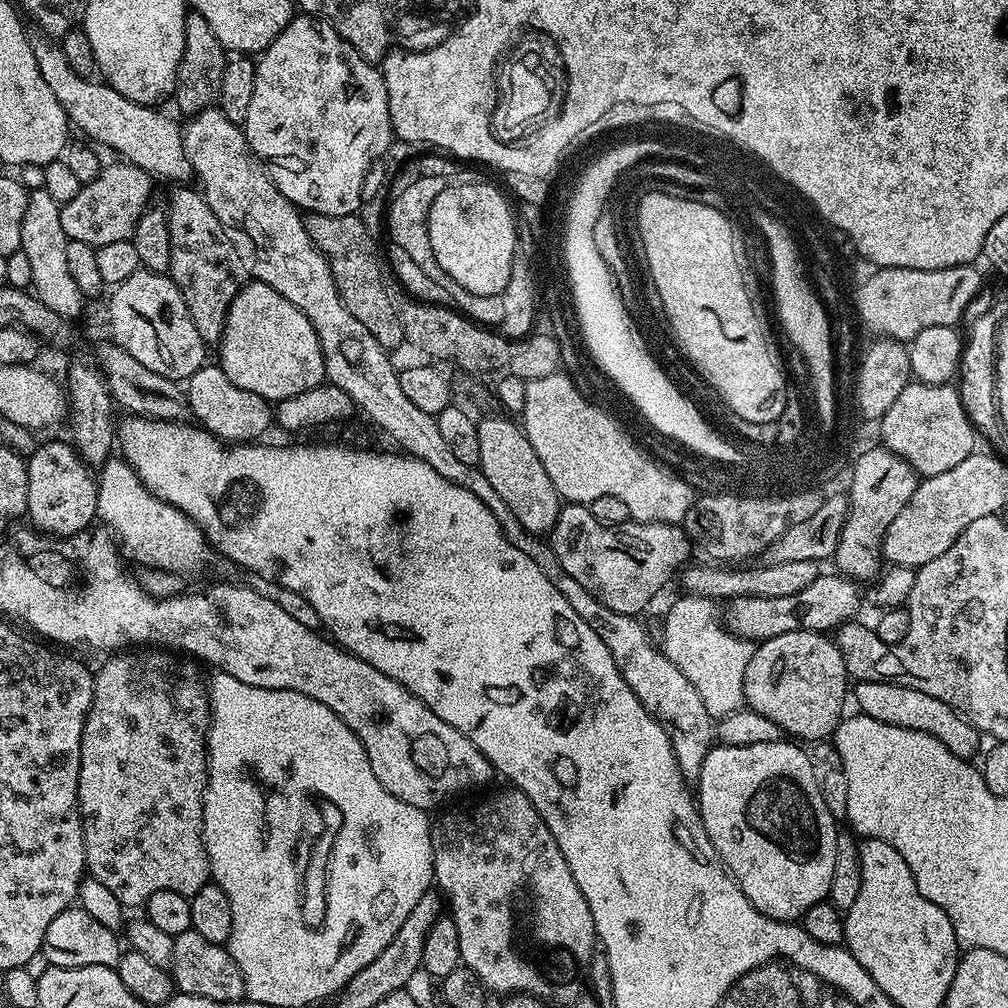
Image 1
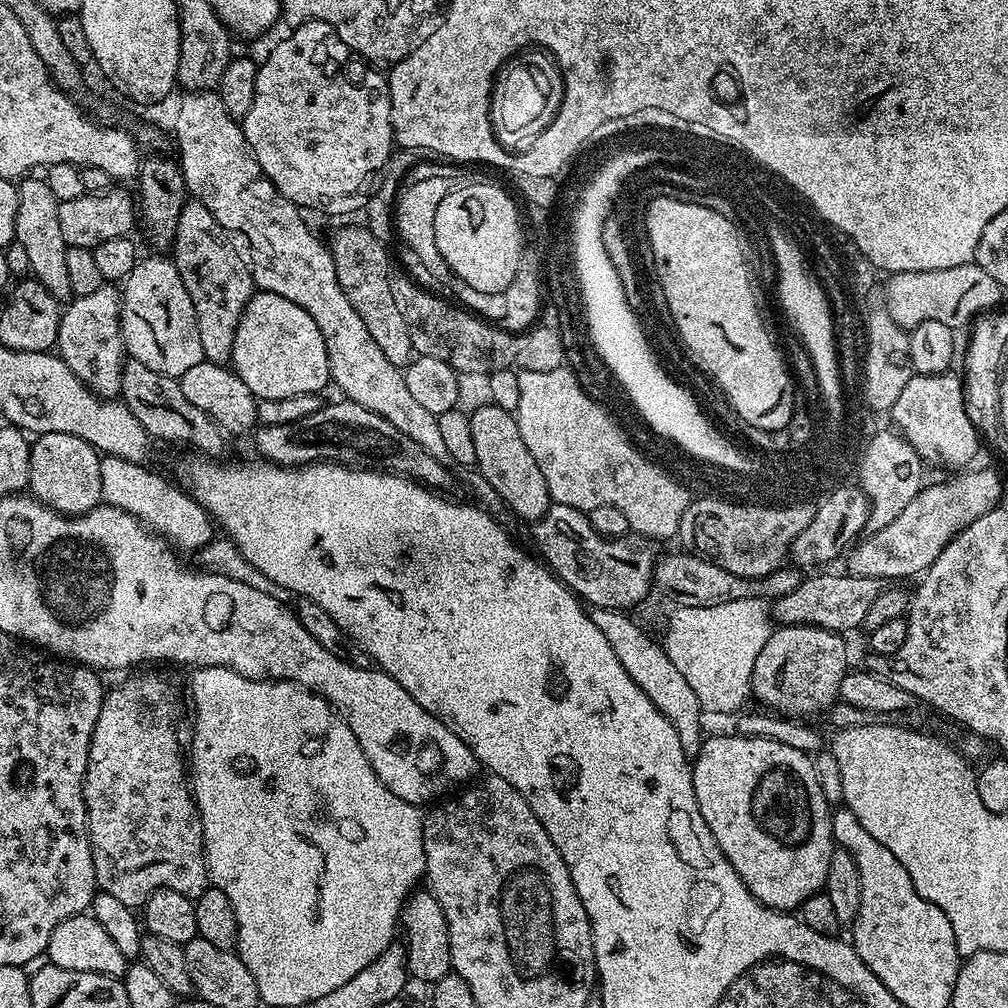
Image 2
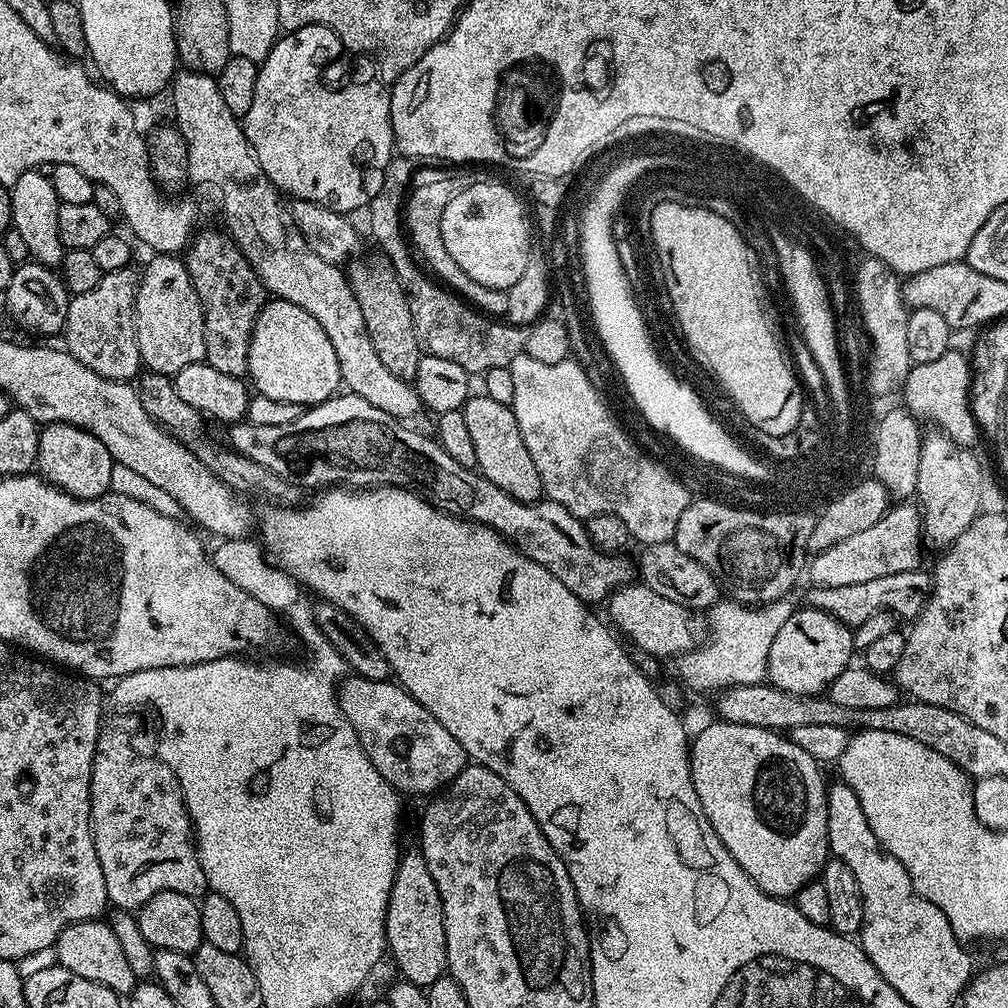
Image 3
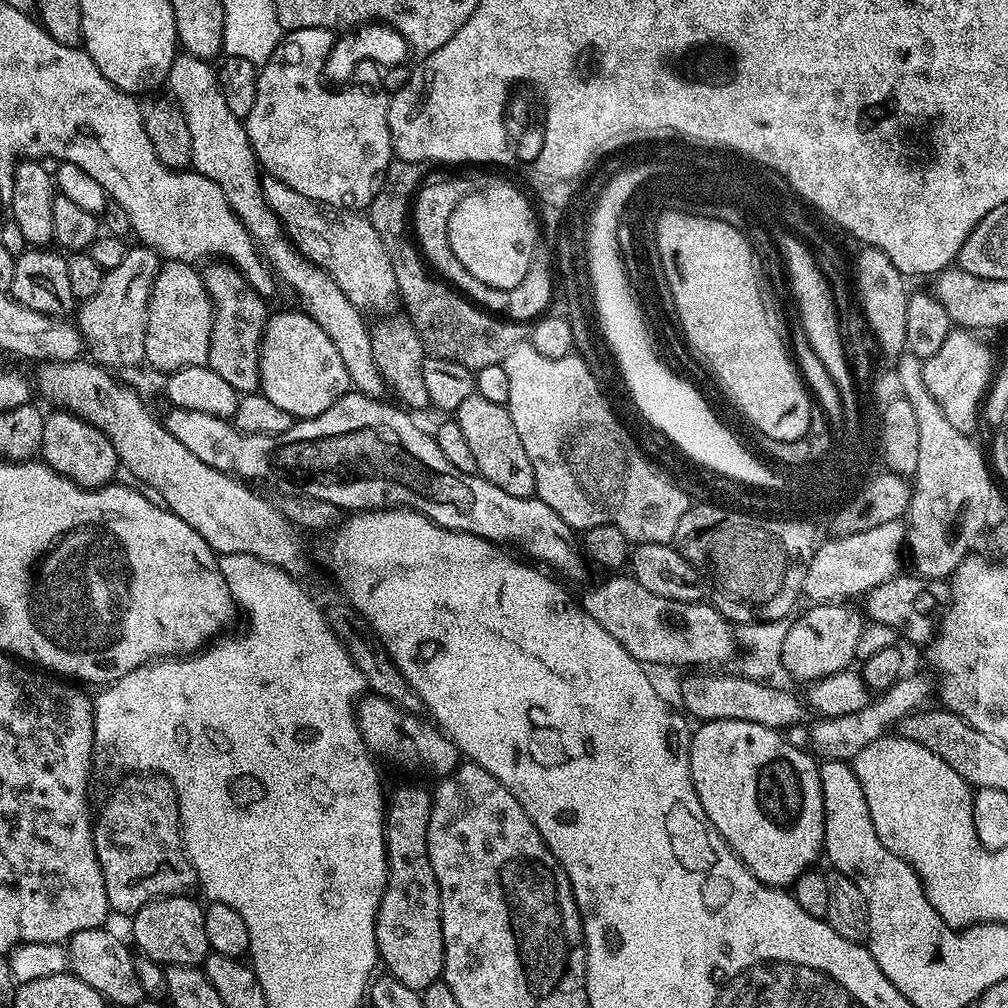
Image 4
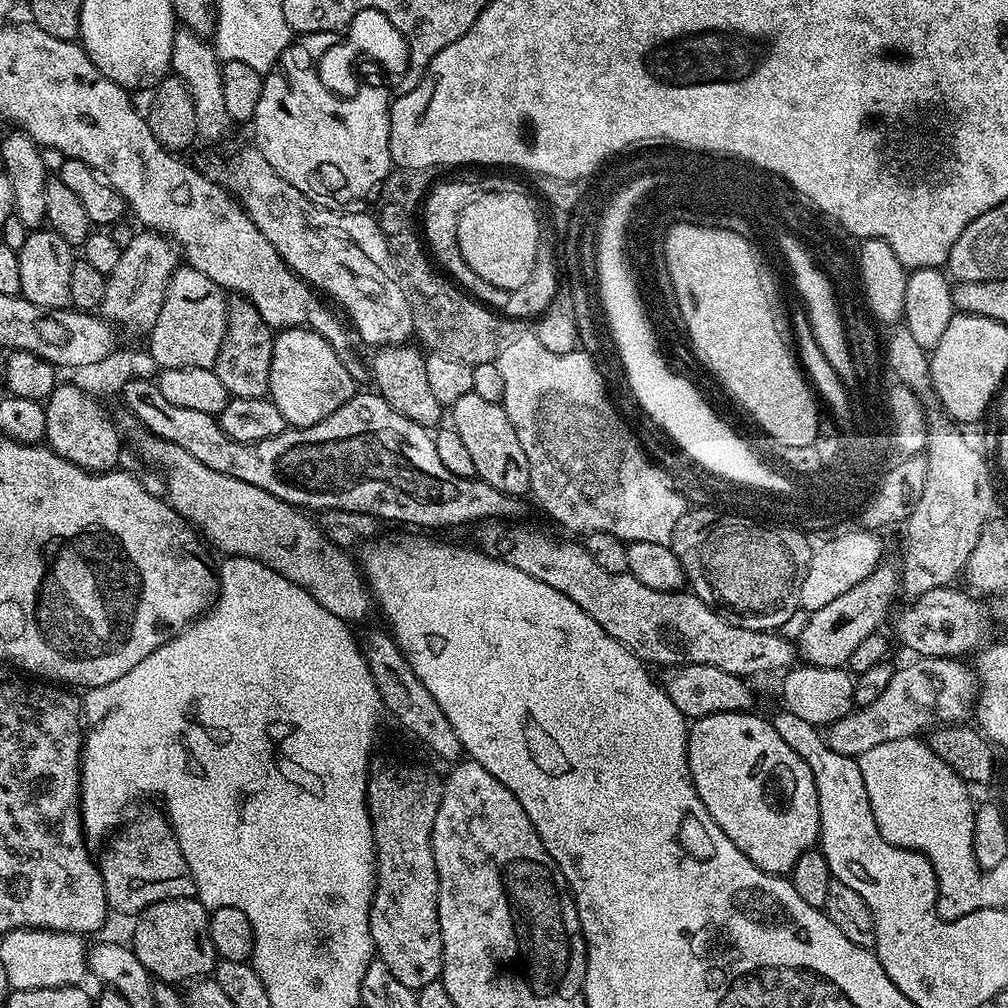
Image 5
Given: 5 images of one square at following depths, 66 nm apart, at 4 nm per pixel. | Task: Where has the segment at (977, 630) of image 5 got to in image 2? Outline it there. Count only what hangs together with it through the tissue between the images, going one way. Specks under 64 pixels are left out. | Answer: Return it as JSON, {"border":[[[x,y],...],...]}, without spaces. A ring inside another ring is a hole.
{"border":[[[808,574],[801,579],[796,589],[790,594],[777,599],[774,604],[774,620],[777,625],[787,626],[789,624],[812,624],[816,628],[825,628],[831,632],[849,634],[855,628],[859,629],[866,618],[866,610],[874,603],[874,598],[885,588],[883,580],[875,580],[873,576],[854,576],[843,574],[844,576],[816,576],[820,574]]]}

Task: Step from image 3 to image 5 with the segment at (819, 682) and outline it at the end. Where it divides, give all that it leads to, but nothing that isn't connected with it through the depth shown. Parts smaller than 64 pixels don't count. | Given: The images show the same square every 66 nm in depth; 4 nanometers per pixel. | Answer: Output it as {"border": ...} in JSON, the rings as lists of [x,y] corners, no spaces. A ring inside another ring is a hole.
{"border":[[[888,562],[881,563],[858,586],[850,586],[846,594],[838,594],[834,602],[826,602],[822,610],[811,613],[806,630],[798,641],[798,652],[807,663],[815,668],[843,668],[847,665],[854,649],[871,636],[877,635],[880,623],[888,616],[888,607],[892,599],[898,596],[901,577],[897,569],[891,568]]]}

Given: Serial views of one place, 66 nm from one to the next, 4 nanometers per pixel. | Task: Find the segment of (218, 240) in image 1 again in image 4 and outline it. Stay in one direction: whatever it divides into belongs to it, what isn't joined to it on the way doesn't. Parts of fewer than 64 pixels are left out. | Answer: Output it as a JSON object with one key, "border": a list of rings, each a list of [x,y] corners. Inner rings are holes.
{"border":[[[212,262],[203,269],[204,285],[212,299],[212,330],[210,332],[210,354],[207,367],[220,375],[238,393],[260,391],[260,347],[264,337],[264,328],[268,325],[270,315],[269,301],[246,282],[246,278],[230,262]]]}

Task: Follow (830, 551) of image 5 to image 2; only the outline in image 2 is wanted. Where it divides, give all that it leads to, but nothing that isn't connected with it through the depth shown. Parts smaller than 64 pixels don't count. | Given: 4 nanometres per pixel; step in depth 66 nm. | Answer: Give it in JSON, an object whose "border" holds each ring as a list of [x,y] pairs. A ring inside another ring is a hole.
{"border":[[[975,468],[953,475],[956,477],[945,484],[929,483],[921,488],[914,502],[910,502],[894,522],[865,535],[847,549],[847,571],[854,576],[873,576],[885,582],[900,582],[903,576],[916,578],[927,572],[934,558],[942,554],[944,547],[962,529],[1001,503],[999,474],[988,468]]]}

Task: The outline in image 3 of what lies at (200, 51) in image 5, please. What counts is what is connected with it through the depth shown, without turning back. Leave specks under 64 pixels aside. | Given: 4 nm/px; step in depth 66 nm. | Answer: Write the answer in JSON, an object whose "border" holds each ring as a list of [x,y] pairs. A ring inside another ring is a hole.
{"border":[[[180,70],[172,78],[171,92],[172,108],[176,111],[174,123],[180,129],[182,138],[186,138],[188,179],[193,185],[201,184],[206,191],[213,192],[220,199],[220,208],[224,211],[225,225],[223,224],[223,227],[235,240],[240,252],[248,259],[265,289],[273,297],[286,302],[294,302],[294,306],[302,306],[306,314],[318,318],[318,326],[326,330],[326,338],[330,338],[330,343],[334,345],[334,354],[338,357],[340,383],[351,395],[366,398],[370,406],[378,406],[378,410],[386,410],[386,414],[390,414],[396,420],[411,421],[411,416],[422,412],[422,405],[415,387],[395,377],[378,359],[374,342],[370,342],[370,334],[366,330],[366,321],[362,319],[358,298],[354,298],[354,290],[348,284],[345,269],[339,264],[326,262],[326,258],[318,258],[316,251],[308,245],[306,238],[294,222],[289,205],[280,201],[281,193],[270,182],[270,178],[266,178],[246,138],[243,123],[234,114],[230,114],[230,110],[226,107],[217,77],[206,72]]]}

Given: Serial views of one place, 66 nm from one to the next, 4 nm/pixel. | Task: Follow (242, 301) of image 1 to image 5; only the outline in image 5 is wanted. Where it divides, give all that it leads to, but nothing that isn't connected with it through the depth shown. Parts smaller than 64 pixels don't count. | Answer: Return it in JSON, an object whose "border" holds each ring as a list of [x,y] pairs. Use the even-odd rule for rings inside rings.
{"border":[[[285,328],[275,333],[270,358],[270,386],[268,396],[282,410],[282,418],[293,428],[305,428],[330,418],[358,391],[357,381],[342,366],[336,351],[309,328]]]}

